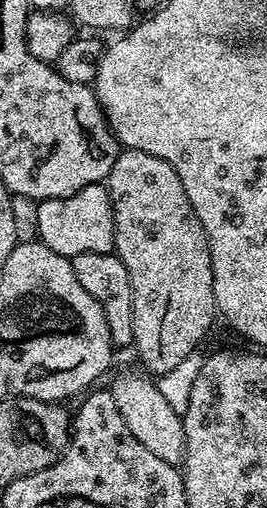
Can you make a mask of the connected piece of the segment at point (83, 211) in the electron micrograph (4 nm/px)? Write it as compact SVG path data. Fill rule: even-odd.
M104 184L88 185L75 195L59 199L47 199L38 204L39 231L37 236L41 244L64 257L73 258L84 253L112 253L115 246L115 223L113 222L113 204L109 190Z

